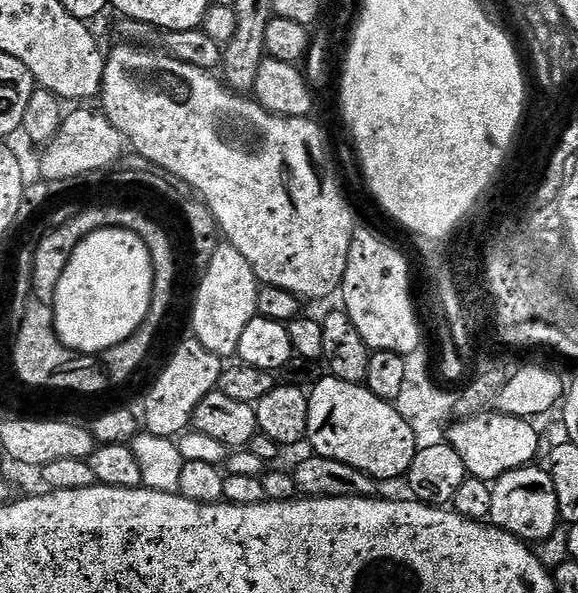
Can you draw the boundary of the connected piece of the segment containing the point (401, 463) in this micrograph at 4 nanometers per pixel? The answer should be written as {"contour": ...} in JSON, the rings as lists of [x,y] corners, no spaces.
{"contour":[[[321,377],[317,383],[311,388],[308,396],[308,404],[310,405],[310,421],[308,422],[308,433],[306,436],[307,446],[312,446],[311,450],[317,455],[333,459],[334,461],[342,461],[342,465],[350,465],[354,469],[358,469],[362,473],[366,473],[370,478],[377,481],[383,479],[396,479],[399,477],[407,476],[410,465],[416,456],[416,442],[414,441],[414,433],[410,430],[410,425],[406,425],[406,421],[402,421],[402,417],[398,413],[398,409],[389,400],[379,399],[374,397],[374,393],[370,393],[367,386],[358,383],[347,383],[341,379],[334,379],[331,377]]]}

